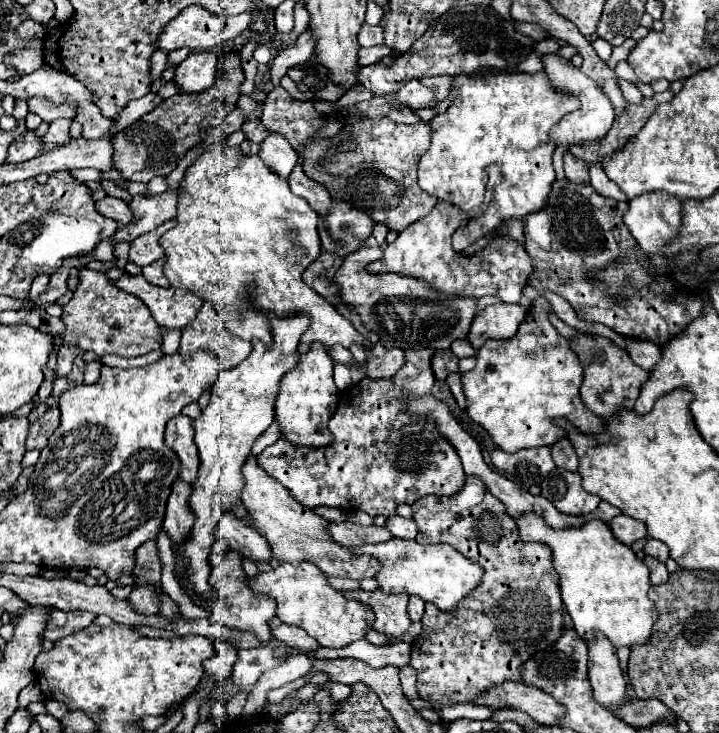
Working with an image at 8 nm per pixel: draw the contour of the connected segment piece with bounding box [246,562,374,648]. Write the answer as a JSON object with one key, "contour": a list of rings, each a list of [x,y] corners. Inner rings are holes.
{"contour":[[[280,562],[278,568],[250,576],[246,584],[254,592],[262,592],[278,600],[276,616],[286,624],[304,628],[312,638],[320,642],[320,646],[326,648],[342,648],[354,640],[364,638],[366,630],[374,622],[374,612],[366,604],[358,600],[348,600],[340,590],[332,588],[328,584],[328,576],[322,574],[322,570],[316,568],[312,562],[300,562],[298,566],[290,562]]]}

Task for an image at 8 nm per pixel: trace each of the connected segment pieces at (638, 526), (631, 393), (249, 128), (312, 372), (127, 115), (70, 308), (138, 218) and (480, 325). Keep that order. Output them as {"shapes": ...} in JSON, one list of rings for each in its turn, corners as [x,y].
{"shapes":[[[[626,514],[616,516],[610,522],[610,530],[614,532],[616,540],[622,542],[622,544],[626,544],[626,546],[630,546],[636,540],[646,538],[646,526],[640,520],[634,520],[634,518],[626,516]]],[[[580,334],[578,338],[570,340],[570,344],[572,344],[574,352],[578,354],[580,364],[584,368],[584,382],[580,388],[582,402],[606,420],[618,416],[622,410],[632,410],[634,402],[640,394],[640,388],[648,380],[650,374],[646,370],[642,370],[638,364],[634,364],[630,354],[626,350],[618,348],[610,338]]],[[[254,118],[254,120],[248,120],[244,122],[242,126],[242,132],[246,134],[246,140],[254,142],[254,144],[262,144],[268,136],[268,130],[264,128],[264,124],[260,122],[260,118]]],[[[314,344],[306,356],[300,356],[300,362],[280,380],[280,392],[276,398],[276,424],[280,426],[280,438],[296,446],[318,446],[332,444],[334,436],[328,430],[328,422],[336,412],[340,392],[332,380],[332,360],[322,348]]],[[[150,92],[148,96],[138,98],[138,100],[132,100],[132,102],[128,104],[128,108],[122,112],[122,116],[116,118],[116,122],[114,122],[114,132],[120,132],[122,128],[126,128],[126,126],[130,126],[132,122],[136,122],[140,116],[152,112],[152,108],[158,106],[160,102],[162,102],[162,96],[160,96],[160,94],[154,94],[154,92]]],[[[88,268],[80,270],[80,284],[72,300],[64,306],[62,320],[66,324],[66,334],[58,350],[56,376],[70,374],[72,360],[86,350],[94,350],[98,356],[118,354],[130,358],[162,348],[164,332],[160,324],[152,318],[148,306],[138,296],[118,290],[118,286],[114,286],[114,282],[106,276],[106,272],[96,272]]],[[[168,190],[156,196],[144,196],[136,194],[130,202],[130,208],[134,212],[134,224],[128,224],[126,228],[120,228],[112,240],[134,240],[136,236],[154,230],[166,220],[176,218],[176,206],[178,206],[178,190]]],[[[492,304],[476,314],[468,340],[474,348],[480,348],[486,340],[514,338],[520,322],[524,320],[524,308],[520,304]]]]}

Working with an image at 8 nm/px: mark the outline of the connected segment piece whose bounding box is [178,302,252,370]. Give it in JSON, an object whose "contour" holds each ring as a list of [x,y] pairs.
{"contour":[[[204,302],[198,316],[182,330],[178,352],[190,356],[198,350],[210,350],[220,358],[220,368],[230,370],[252,352],[252,344],[232,336],[216,308],[210,302]]]}

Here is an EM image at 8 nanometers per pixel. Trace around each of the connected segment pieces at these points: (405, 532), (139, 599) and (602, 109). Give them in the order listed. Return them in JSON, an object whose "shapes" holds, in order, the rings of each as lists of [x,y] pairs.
{"shapes":[[[[390,516],[386,520],[386,528],[392,532],[392,536],[396,538],[416,538],[418,534],[418,528],[416,528],[416,522],[414,520],[408,520],[408,518],[402,518],[402,516]]],[[[134,588],[128,600],[132,610],[142,616],[152,616],[158,612],[158,598],[150,588]]],[[[550,52],[550,54],[544,54],[542,58],[544,62],[544,72],[548,74],[550,82],[554,84],[554,88],[566,96],[576,96],[578,102],[580,102],[580,108],[566,114],[552,130],[550,130],[550,138],[564,146],[564,150],[568,150],[572,144],[584,144],[584,142],[596,142],[596,140],[602,140],[602,136],[606,136],[606,132],[610,130],[610,124],[614,122],[614,108],[610,104],[610,98],[602,92],[602,88],[592,80],[588,78],[578,66],[574,66],[570,60],[562,58],[558,52]]]]}

